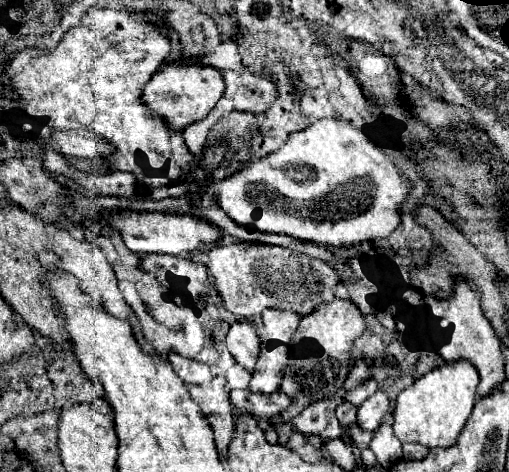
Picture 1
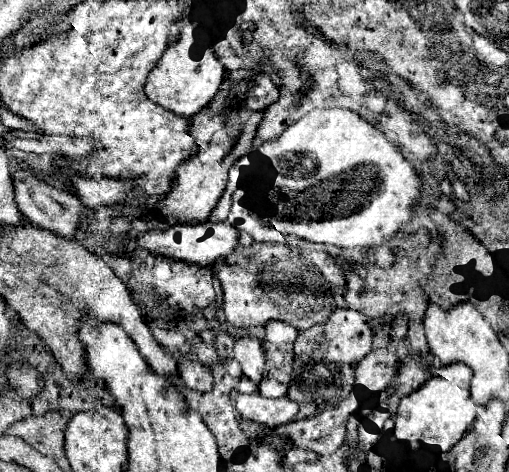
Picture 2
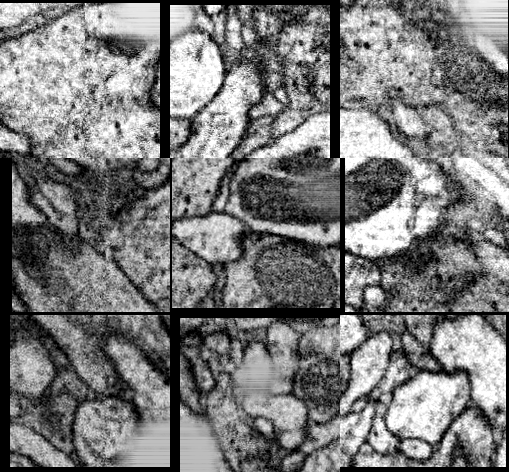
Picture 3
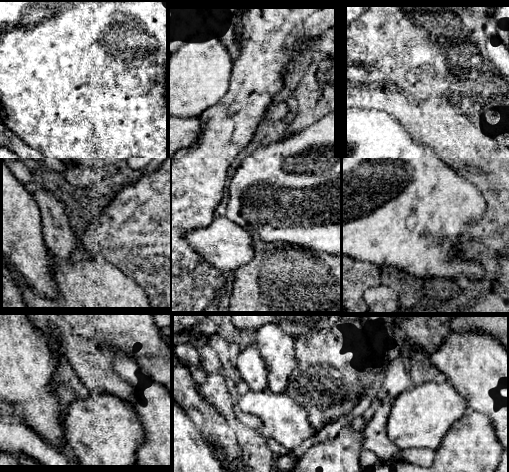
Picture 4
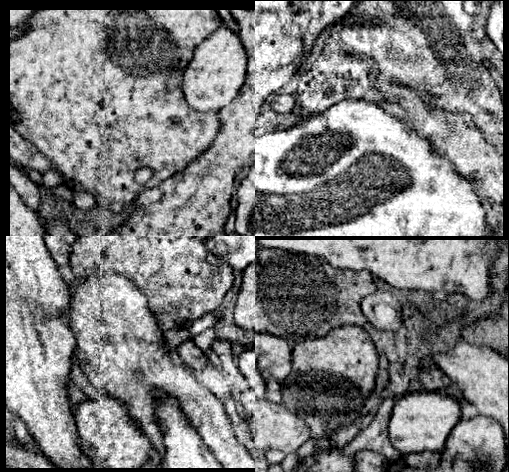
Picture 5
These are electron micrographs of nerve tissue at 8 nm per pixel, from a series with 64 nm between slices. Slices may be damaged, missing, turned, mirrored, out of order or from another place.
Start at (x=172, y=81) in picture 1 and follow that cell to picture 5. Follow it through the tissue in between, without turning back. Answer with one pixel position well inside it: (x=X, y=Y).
(x=210, y=83)

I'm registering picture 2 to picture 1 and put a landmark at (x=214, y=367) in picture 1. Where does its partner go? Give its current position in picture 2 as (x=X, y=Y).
(x=219, y=372)

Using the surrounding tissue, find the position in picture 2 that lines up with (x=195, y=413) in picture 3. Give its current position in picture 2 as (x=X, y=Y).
(x=190, y=415)

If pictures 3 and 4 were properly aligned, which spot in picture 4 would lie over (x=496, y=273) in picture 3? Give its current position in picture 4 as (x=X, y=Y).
(x=494, y=272)

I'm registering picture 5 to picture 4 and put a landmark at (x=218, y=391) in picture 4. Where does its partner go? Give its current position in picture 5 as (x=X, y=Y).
(x=219, y=386)

